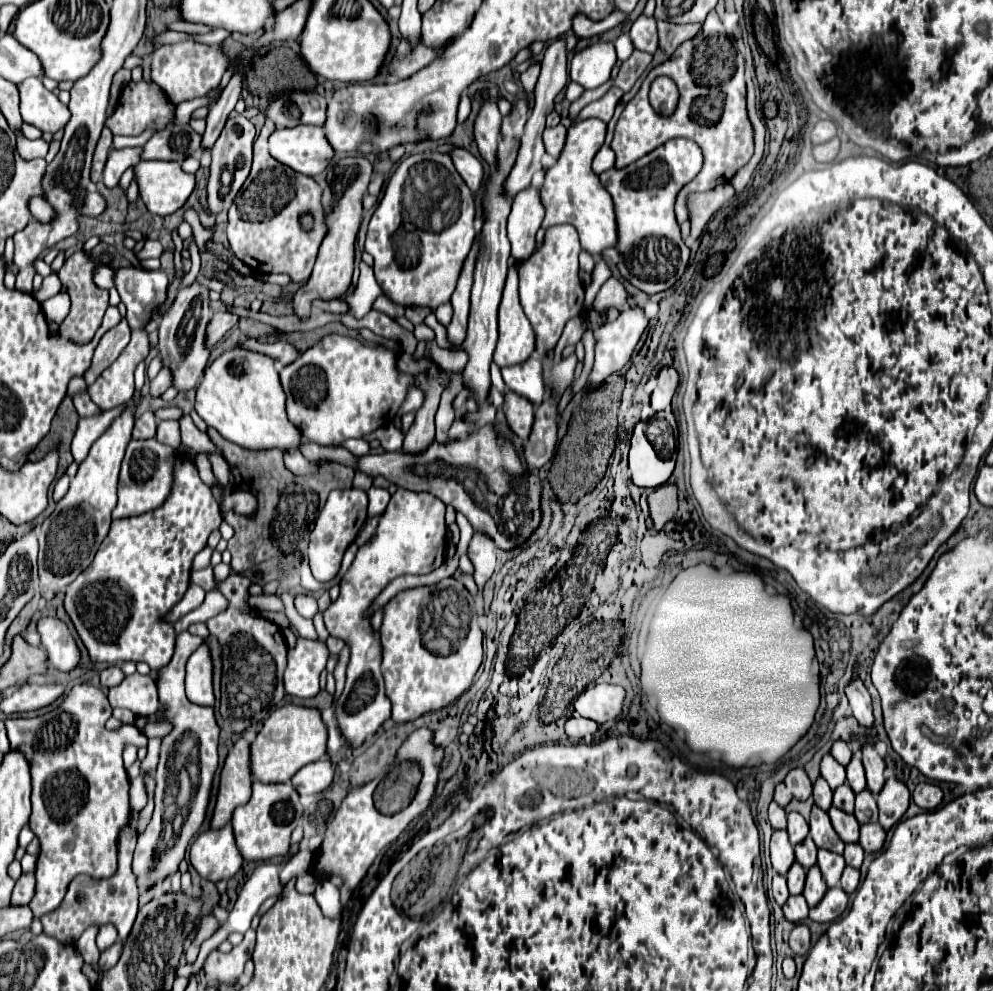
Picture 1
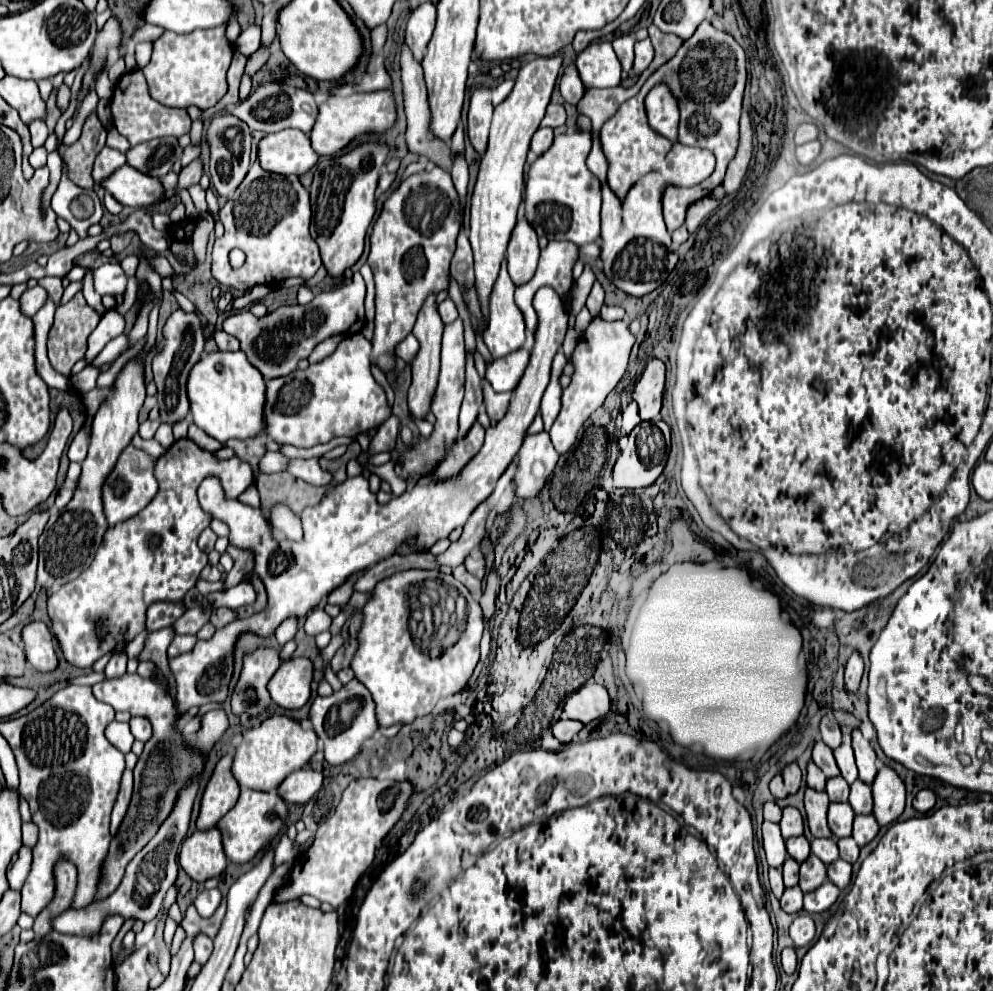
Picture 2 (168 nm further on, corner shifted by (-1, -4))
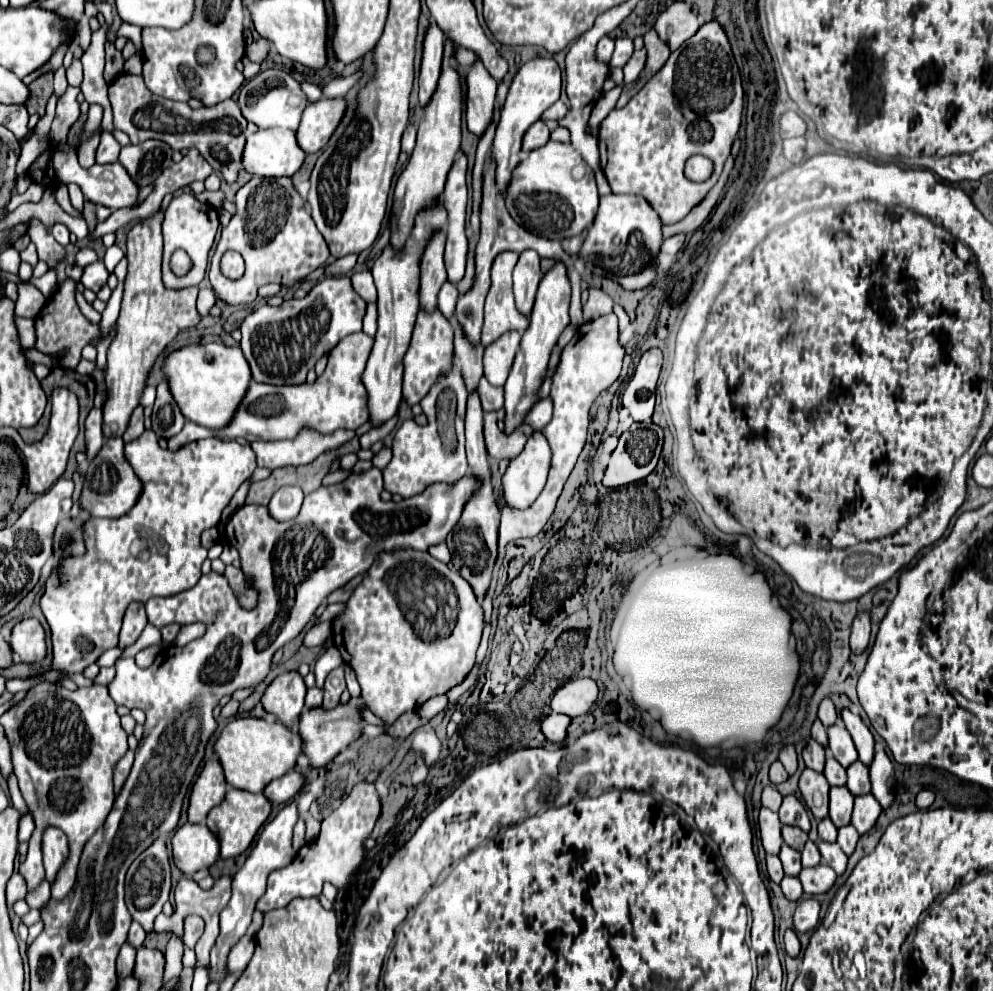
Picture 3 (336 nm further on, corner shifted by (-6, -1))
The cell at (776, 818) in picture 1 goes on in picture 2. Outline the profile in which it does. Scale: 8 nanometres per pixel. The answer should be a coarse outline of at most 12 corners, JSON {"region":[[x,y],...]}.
{"region":[[767,801],[763,807],[765,819],[779,823],[781,807],[775,801]]}

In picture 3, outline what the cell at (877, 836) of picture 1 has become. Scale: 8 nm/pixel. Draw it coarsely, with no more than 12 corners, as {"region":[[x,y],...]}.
{"region":[[872,794],[854,796],[850,824],[864,834],[882,808]]}

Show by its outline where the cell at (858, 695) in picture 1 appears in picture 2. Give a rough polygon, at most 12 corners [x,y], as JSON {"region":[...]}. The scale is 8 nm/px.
{"region":[[853,653],[845,667],[845,689],[859,691],[863,661]]}

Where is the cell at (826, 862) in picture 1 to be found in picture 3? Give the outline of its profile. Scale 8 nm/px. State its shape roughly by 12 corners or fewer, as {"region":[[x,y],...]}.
{"region":[[830,818],[818,822],[820,840],[836,840],[836,826]]}

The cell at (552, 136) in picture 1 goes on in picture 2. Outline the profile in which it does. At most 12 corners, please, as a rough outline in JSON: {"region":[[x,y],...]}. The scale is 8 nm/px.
{"region":[[537,129],[531,139],[531,151],[543,155],[551,147],[553,129]]}

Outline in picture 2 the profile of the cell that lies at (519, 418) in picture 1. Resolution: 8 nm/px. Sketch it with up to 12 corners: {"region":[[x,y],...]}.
{"region":[[483,379],[489,419],[503,419],[511,393],[493,391]]}

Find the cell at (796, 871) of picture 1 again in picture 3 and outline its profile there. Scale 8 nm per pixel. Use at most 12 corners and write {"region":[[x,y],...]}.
{"region":[[788,844],[780,848],[780,860],[788,876],[802,870],[800,852]]}

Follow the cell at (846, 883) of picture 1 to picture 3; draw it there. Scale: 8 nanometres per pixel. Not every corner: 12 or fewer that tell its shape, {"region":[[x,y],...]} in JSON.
{"region":[[818,842],[822,862],[834,868],[836,874],[846,870],[848,856],[840,846]]}

